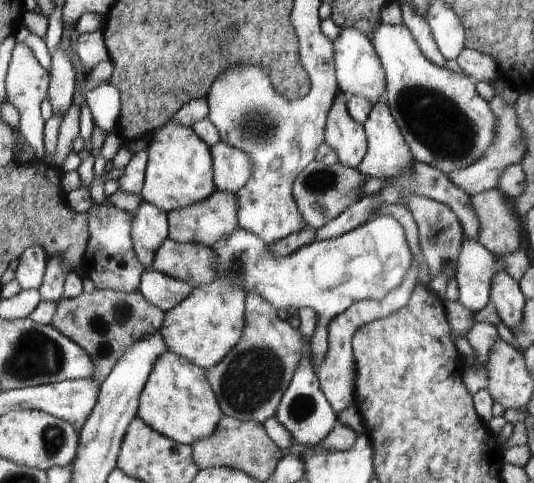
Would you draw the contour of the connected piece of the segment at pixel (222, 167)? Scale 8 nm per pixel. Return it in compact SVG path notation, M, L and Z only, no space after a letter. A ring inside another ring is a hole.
M218 142L209 148L213 183L217 190L234 194L247 185L252 176L252 163L244 151Z

